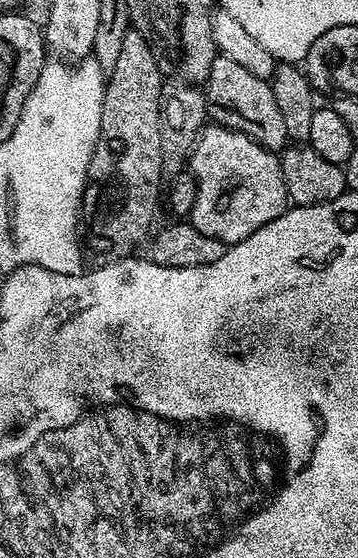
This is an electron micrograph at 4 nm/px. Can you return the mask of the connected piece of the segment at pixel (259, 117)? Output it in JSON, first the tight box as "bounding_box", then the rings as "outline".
{"bounding_box":[202,55,289,151],"outline":[[[218,55],[212,60],[210,75],[208,80],[203,82],[202,92],[208,98],[208,116],[215,124],[224,125],[228,129],[246,135],[251,141],[257,141],[263,149],[280,151],[289,144],[282,111],[278,111],[278,103],[274,103],[274,91],[271,84],[265,78],[254,75],[251,71],[246,71],[246,67],[234,63],[234,59]]]}

